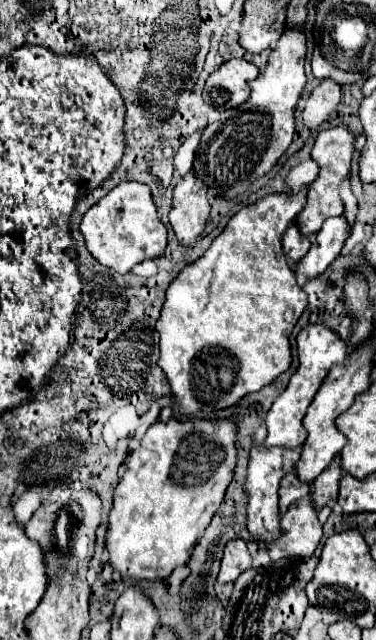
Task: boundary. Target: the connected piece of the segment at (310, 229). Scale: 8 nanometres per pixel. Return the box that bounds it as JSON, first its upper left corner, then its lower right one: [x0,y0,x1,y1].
[297,125,355,235]

